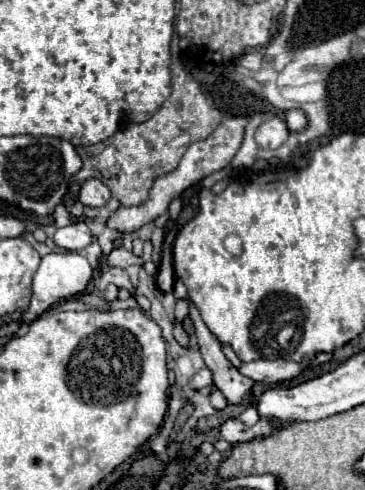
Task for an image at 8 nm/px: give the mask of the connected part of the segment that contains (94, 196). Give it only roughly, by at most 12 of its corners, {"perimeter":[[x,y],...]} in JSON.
{"perimeter":[[88,178],[78,200],[84,206],[104,206],[110,190]]}

